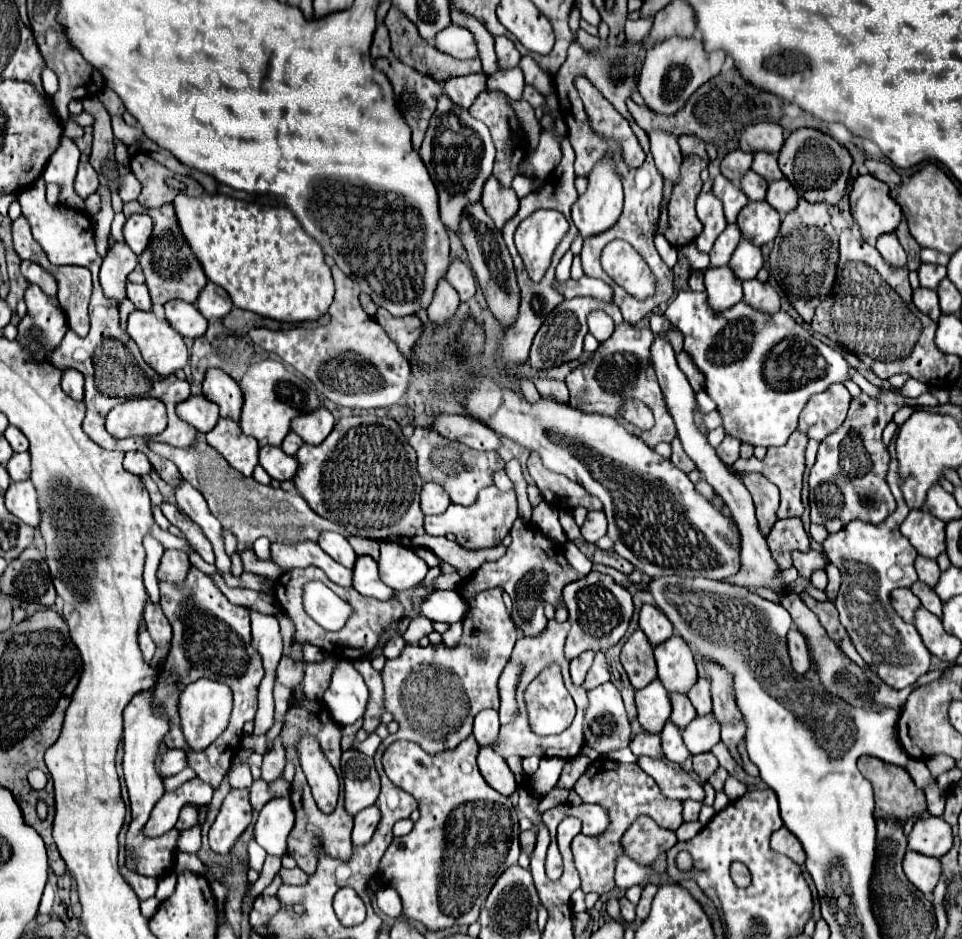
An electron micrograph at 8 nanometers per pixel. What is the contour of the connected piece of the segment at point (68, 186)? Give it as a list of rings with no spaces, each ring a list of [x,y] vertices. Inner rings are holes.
[[[63,137],[61,147],[55,151],[55,155],[49,159],[43,171],[43,179],[45,183],[57,183],[61,187],[61,193],[59,193],[61,205],[77,207],[77,211],[87,211],[85,201],[73,189],[77,165],[79,165],[79,149],[71,139]]]

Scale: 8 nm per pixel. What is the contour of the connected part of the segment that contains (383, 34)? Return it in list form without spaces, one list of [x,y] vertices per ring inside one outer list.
[[[379,25],[375,29],[375,37],[373,37],[373,45],[371,45],[371,57],[377,59],[377,57],[387,57],[391,51],[391,45],[389,45],[389,31],[385,25]]]

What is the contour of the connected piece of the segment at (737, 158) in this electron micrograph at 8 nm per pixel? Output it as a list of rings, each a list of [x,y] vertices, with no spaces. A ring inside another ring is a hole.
[[[735,149],[731,153],[727,153],[721,161],[721,173],[735,185],[739,185],[741,177],[751,169],[753,163],[753,155],[745,153],[741,149]]]

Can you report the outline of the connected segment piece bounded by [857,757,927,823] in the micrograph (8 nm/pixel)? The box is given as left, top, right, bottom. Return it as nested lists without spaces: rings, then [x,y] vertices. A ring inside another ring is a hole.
[[[861,757],[857,767],[863,773],[863,777],[867,777],[873,783],[875,817],[877,819],[895,819],[895,821],[903,823],[903,821],[907,821],[911,817],[917,817],[917,815],[927,811],[925,793],[915,787],[911,775],[903,767],[897,767],[897,765],[891,765],[891,763],[883,763],[877,757]]]

